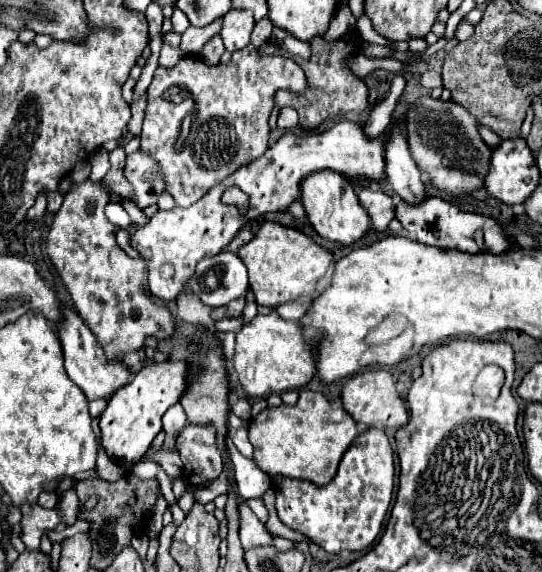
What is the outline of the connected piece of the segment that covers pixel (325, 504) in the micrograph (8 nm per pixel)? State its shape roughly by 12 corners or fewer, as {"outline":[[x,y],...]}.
{"outline":[[382,429],[360,433],[336,477],[274,487],[278,519],[328,553],[362,551],[392,501]]}

